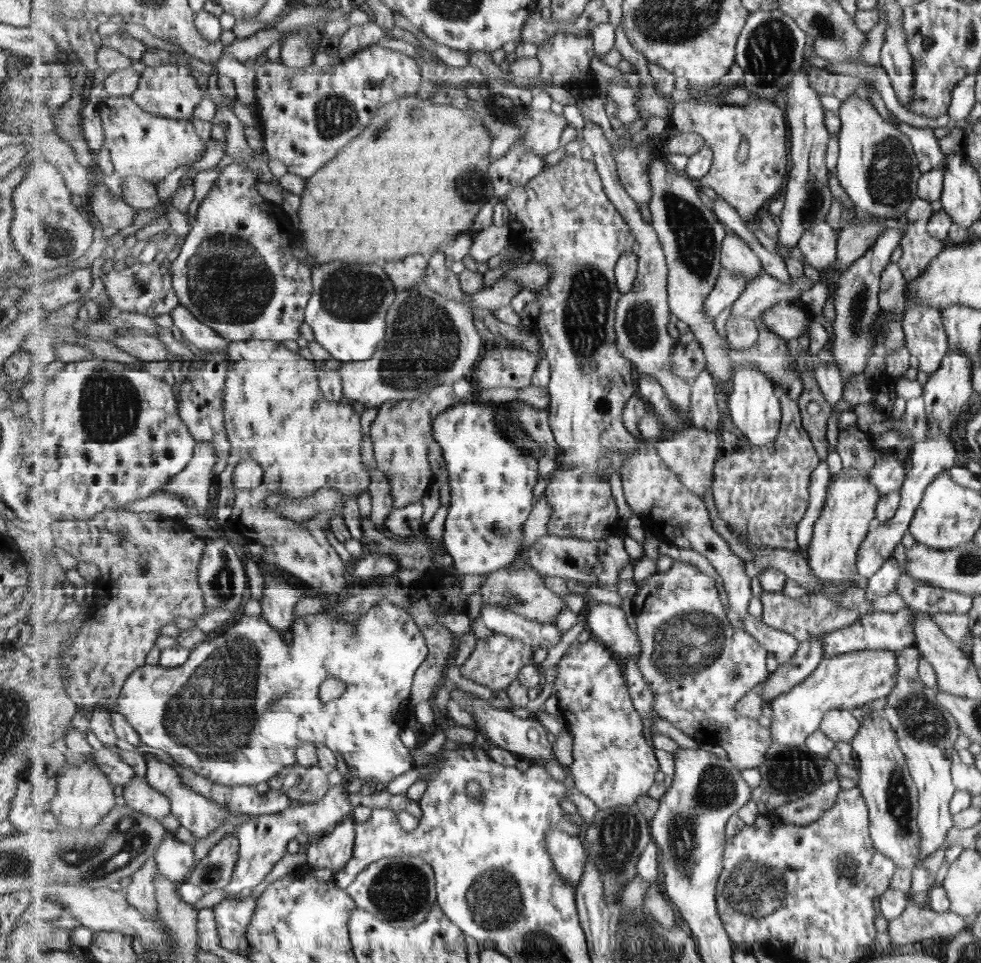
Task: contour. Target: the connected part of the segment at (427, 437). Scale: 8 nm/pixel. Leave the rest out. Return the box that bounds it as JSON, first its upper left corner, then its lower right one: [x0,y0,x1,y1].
[370,384,457,508]

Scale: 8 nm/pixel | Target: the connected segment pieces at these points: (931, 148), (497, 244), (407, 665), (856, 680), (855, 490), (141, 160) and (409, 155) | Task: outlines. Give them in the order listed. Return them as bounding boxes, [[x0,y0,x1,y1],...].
[[896,119,944,175],[468,224,512,265],[117,598,429,787],[769,649,898,747],[807,469,880,587],[99,97,210,199],[299,98,496,265]]

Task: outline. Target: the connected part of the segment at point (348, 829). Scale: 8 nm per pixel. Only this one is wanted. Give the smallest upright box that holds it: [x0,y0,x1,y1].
[307,817,356,874]

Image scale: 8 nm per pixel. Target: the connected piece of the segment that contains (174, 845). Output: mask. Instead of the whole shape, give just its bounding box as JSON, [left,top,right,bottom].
[156,835,196,882]

